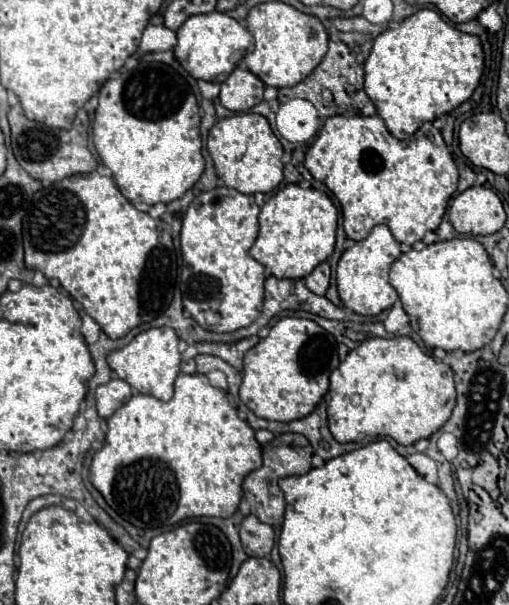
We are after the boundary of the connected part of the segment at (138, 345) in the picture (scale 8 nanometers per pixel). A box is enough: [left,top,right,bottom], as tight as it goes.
[107,327,181,401]

